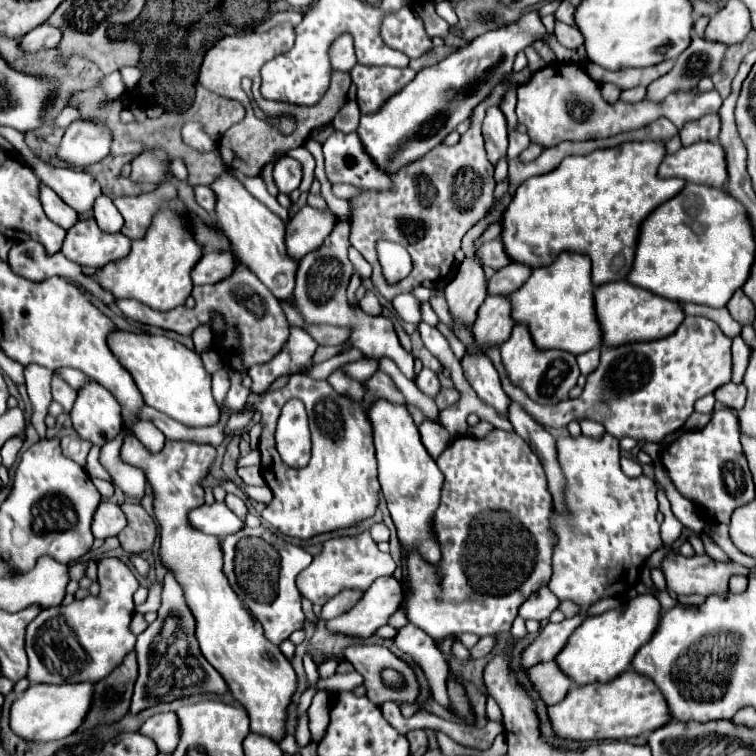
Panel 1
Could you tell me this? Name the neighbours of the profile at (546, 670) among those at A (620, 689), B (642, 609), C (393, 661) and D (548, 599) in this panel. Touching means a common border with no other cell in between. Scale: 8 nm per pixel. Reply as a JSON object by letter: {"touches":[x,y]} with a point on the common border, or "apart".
{"A":{"touches":[563,698]},"B":{"touches":[564,672]},"C":"apart","D":"apart"}

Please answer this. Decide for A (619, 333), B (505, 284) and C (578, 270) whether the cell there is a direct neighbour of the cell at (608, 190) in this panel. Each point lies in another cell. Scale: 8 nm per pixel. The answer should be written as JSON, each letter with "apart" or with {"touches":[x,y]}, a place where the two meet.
{"A":{"touches":[610,281]},"B":{"touches":[523,263]},"C":{"touches":[577,253]}}

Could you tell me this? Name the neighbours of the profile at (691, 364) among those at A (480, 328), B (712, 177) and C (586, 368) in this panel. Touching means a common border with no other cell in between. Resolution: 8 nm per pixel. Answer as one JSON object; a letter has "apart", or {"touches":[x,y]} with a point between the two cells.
{"A":{"touches":[490,344]},"B":"apart","C":{"touches":[597,364]}}

